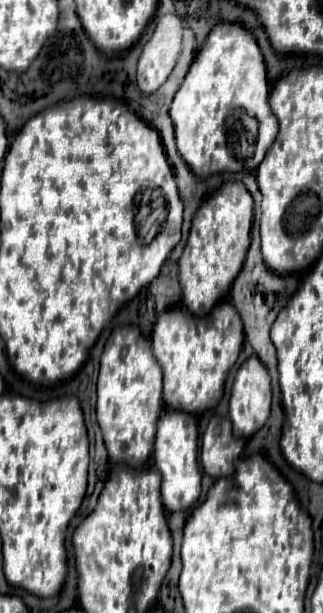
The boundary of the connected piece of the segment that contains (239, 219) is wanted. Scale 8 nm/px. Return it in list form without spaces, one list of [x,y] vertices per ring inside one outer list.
[[[231,181],[215,191],[195,213],[189,241],[179,259],[179,285],[183,303],[195,317],[207,315],[217,301],[227,297],[235,277],[239,275],[251,243],[253,197],[243,183]]]

